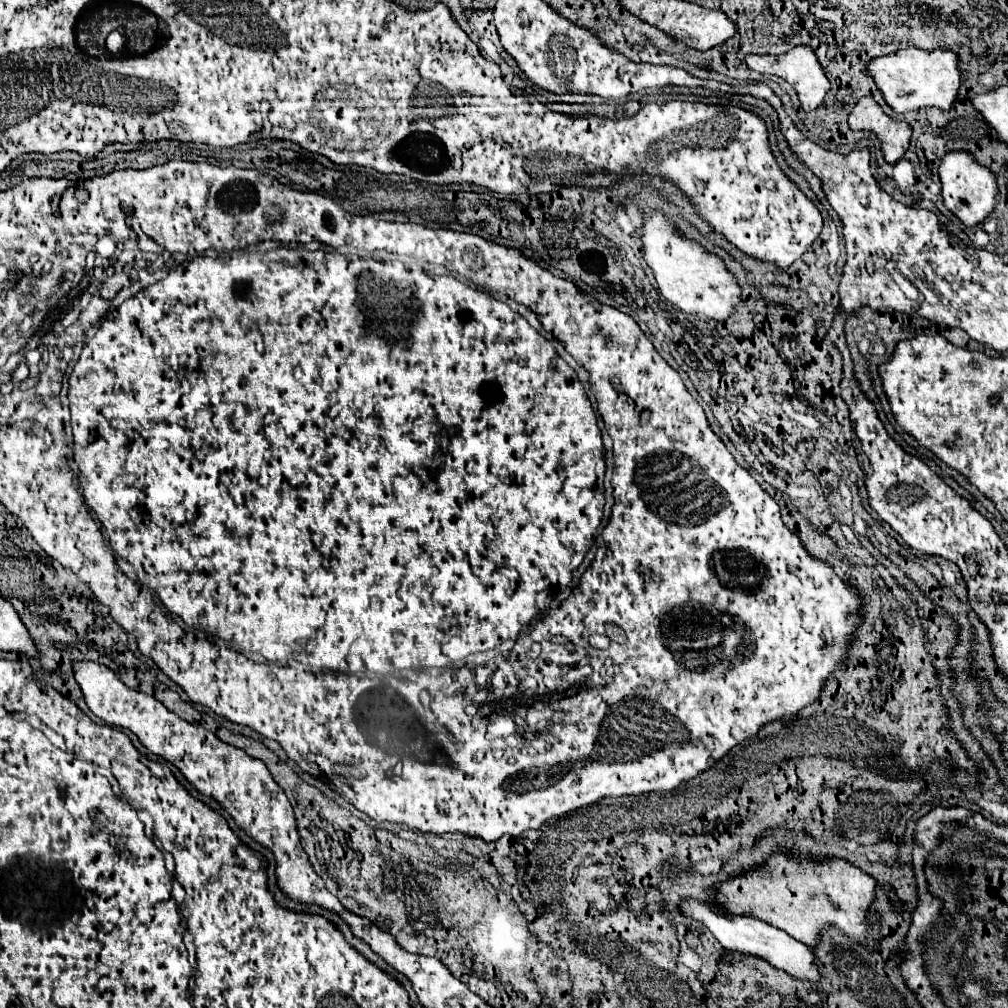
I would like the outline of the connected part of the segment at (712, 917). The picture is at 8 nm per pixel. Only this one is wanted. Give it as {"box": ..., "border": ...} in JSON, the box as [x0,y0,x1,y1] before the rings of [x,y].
{"box":[680,899,824,985],"border":[[[696,899],[682,901],[680,909],[686,917],[692,917],[692,919],[704,923],[708,927],[708,931],[716,937],[716,941],[726,951],[736,951],[736,953],[766,959],[770,965],[774,965],[776,969],[788,973],[792,979],[798,979],[798,981],[808,981],[812,985],[818,985],[824,979],[824,975],[820,973],[820,969],[816,965],[814,951],[810,947],[806,947],[804,943],[798,943],[796,939],[790,939],[790,935],[786,935],[786,931],[782,931],[778,927],[772,927],[766,921],[746,917],[746,915],[728,915],[728,913],[722,913],[722,909],[718,909],[716,905],[706,905],[706,903],[700,903]]]}

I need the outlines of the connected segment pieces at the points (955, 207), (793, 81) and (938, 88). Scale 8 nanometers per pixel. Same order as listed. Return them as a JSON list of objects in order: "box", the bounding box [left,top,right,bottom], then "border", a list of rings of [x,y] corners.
[{"box":[938,151,998,227],"border":[[[950,151],[944,155],[940,169],[938,169],[940,181],[942,181],[942,197],[946,207],[968,227],[982,223],[994,209],[996,197],[998,197],[998,183],[996,175],[990,171],[990,167],[978,163],[972,153],[968,151]]]},{"box":[746,45,830,111],"border":[[[798,45],[798,47],[794,47],[794,49],[790,49],[782,55],[748,55],[746,63],[754,71],[768,73],[768,75],[778,75],[778,77],[786,79],[798,91],[798,97],[802,101],[804,111],[814,111],[818,105],[822,105],[826,93],[830,91],[830,81],[824,73],[822,65],[818,63],[818,57],[816,57],[816,53],[810,45]]]},{"box":[868,47,962,113],"border":[[[918,47],[900,49],[892,55],[868,63],[868,73],[874,77],[886,103],[896,113],[914,111],[922,107],[952,109],[958,101],[958,93],[962,87],[960,57],[954,51],[942,51],[942,49],[938,51],[922,51]]]}]

